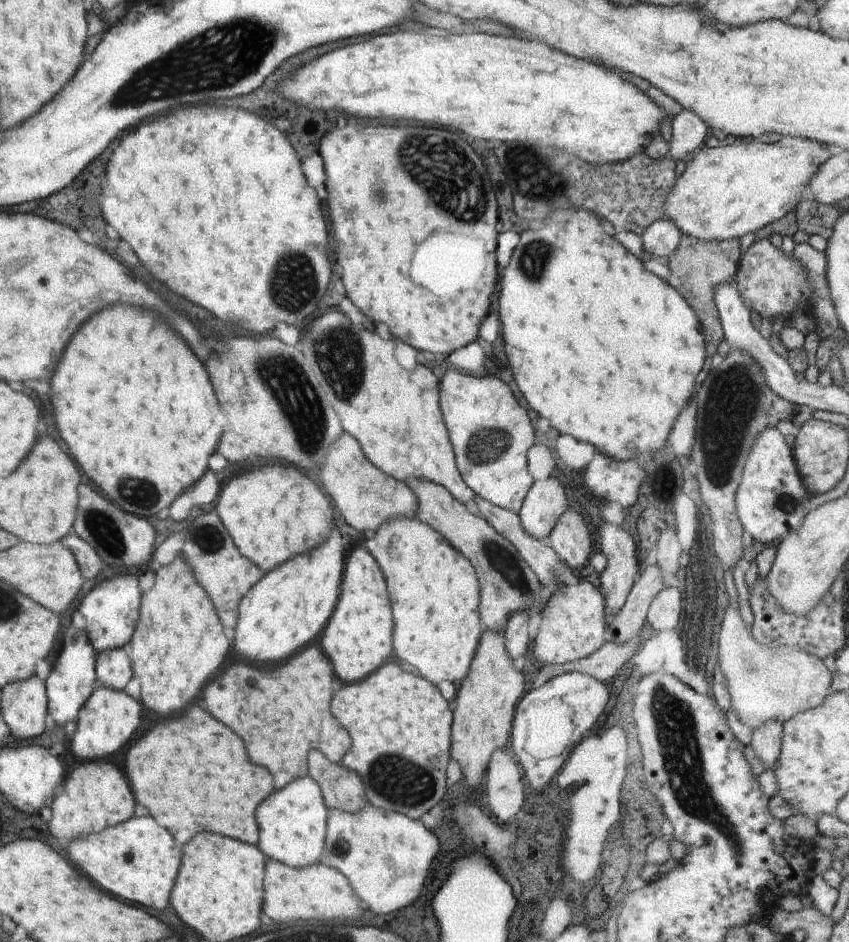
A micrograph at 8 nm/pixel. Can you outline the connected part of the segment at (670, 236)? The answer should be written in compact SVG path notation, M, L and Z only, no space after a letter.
M660 220L650 224L643 232L644 248L651 256L668 257L673 255L682 236L681 230L673 221Z

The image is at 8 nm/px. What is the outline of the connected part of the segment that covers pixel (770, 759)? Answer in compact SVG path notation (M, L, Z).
M778 719L767 720L762 726L753 730L751 741L755 754L764 764L766 770L772 766L781 753L783 722Z

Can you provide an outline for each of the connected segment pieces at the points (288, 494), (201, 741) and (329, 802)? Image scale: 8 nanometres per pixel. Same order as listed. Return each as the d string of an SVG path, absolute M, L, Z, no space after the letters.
M280 462L232 478L219 494L215 511L241 555L256 563L266 573L289 558L316 548L326 540L331 528L335 526L332 506L318 487L317 480L302 470L281 465Z
M196 702L172 718L160 720L144 736L128 748L126 774L133 784L138 804L148 808L158 824L170 830L172 838L180 847L198 832L218 832L228 838L256 845L259 841L259 828L254 818L256 807L274 792L272 776L266 768L256 766L248 760L248 752L240 736L236 736L228 726L214 720Z
M319 750L308 752L307 774L320 787L328 809L355 813L368 802L360 775L330 762Z

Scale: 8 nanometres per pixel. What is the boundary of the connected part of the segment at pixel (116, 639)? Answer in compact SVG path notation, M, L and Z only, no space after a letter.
M119 572L98 583L79 604L86 620L84 631L98 652L123 647L130 642L140 616L142 586L138 577L130 572Z

